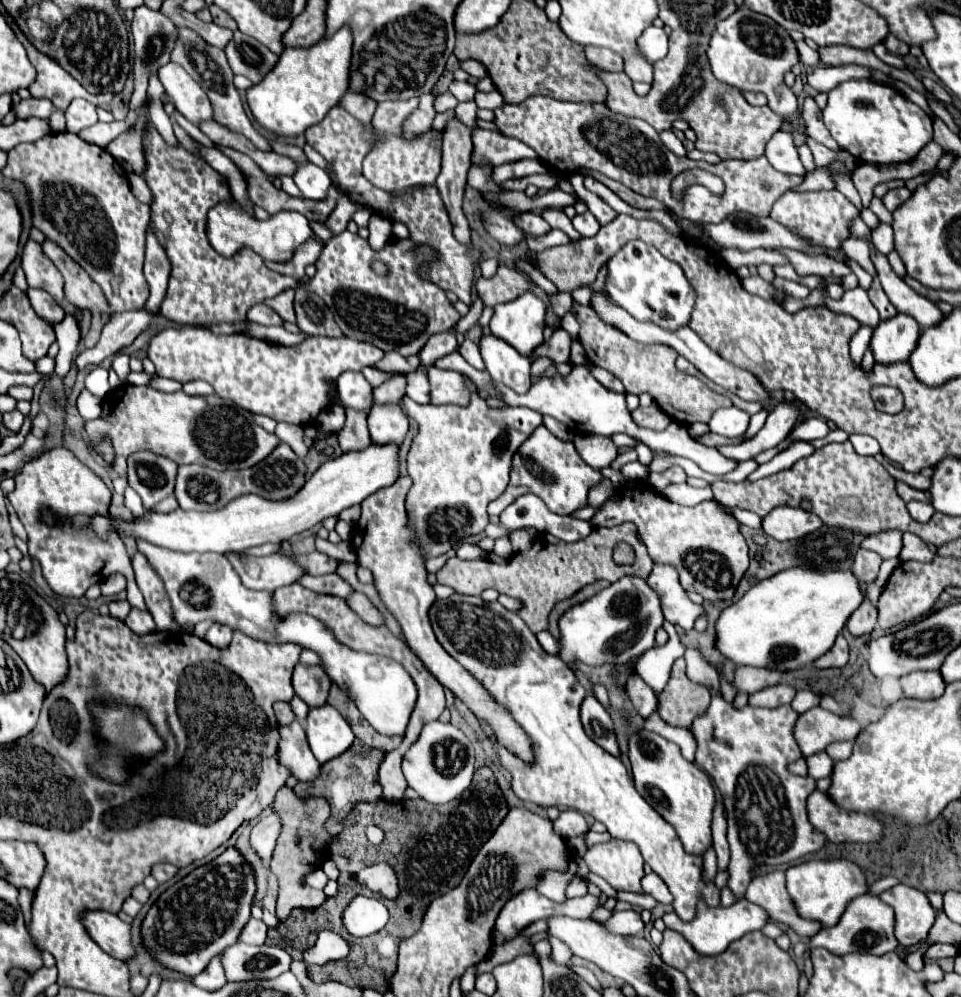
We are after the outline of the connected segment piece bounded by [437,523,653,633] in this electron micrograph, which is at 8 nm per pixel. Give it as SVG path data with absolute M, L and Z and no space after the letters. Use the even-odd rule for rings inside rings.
M621 523L617 527L597 527L587 539L577 543L563 543L553 535L539 535L535 537L533 547L529 551L515 553L515 557L503 565L493 563L489 559L461 561L457 557L451 557L443 565L443 569L437 571L437 583L447 585L461 595L481 595L487 587L493 587L499 593L519 597L525 603L525 607L519 611L519 617L529 625L533 633L537 633L547 629L547 617L553 605L561 599L571 597L581 587L599 579L607 579L615 583L615 579L621 579L625 575L637 575L641 579L647 579L651 567L653 561L647 555L647 549L637 535L637 527L633 523ZM621 541L631 545L633 551L637 553L633 565L617 565L613 561L613 549Z

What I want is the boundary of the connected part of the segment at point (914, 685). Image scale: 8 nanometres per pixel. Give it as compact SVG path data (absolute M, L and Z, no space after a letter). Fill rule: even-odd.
M913 671L901 677L899 681L905 697L913 697L913 699L925 699L925 701L937 699L945 689L939 671Z

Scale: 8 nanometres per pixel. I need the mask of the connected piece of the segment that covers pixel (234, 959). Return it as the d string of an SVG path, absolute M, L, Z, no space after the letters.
M237 941L233 947L223 951L221 963L227 981L253 981L273 979L289 969L291 957L283 947L247 945Z

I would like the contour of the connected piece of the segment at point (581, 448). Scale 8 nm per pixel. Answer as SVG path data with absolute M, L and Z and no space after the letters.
M575 435L573 445L577 453L593 469L609 467L611 461L617 457L617 447L611 443L609 437L603 437L603 435Z

